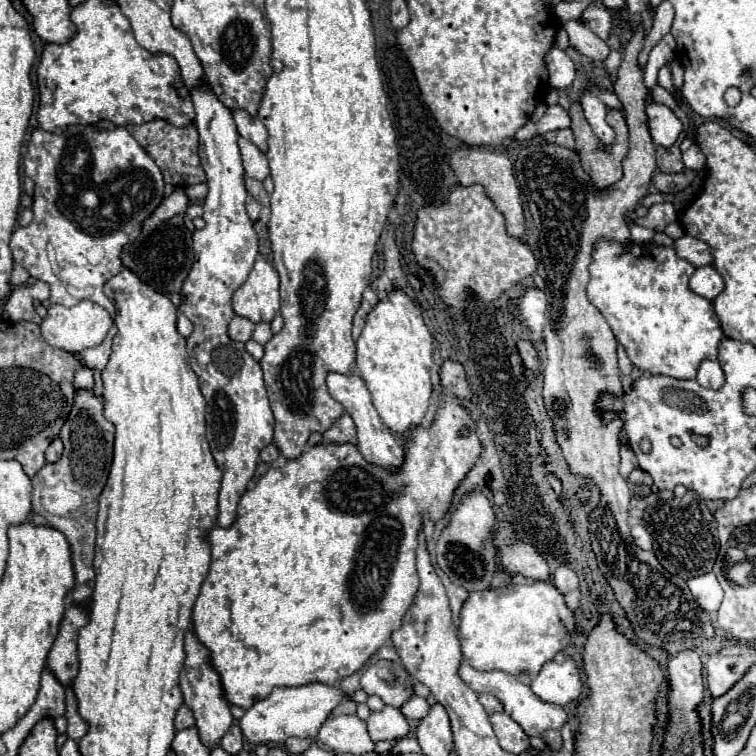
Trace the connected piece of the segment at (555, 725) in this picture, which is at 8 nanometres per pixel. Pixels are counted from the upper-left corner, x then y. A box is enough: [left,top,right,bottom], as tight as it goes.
[458,663,566,735]

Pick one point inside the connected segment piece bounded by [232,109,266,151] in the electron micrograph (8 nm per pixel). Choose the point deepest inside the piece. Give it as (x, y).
(251, 128)

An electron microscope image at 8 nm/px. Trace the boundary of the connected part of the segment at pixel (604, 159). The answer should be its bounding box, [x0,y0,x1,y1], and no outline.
[568,103,628,189]

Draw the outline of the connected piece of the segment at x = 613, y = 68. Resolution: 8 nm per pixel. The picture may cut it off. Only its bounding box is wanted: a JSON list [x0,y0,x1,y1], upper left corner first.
[604,51,622,79]

